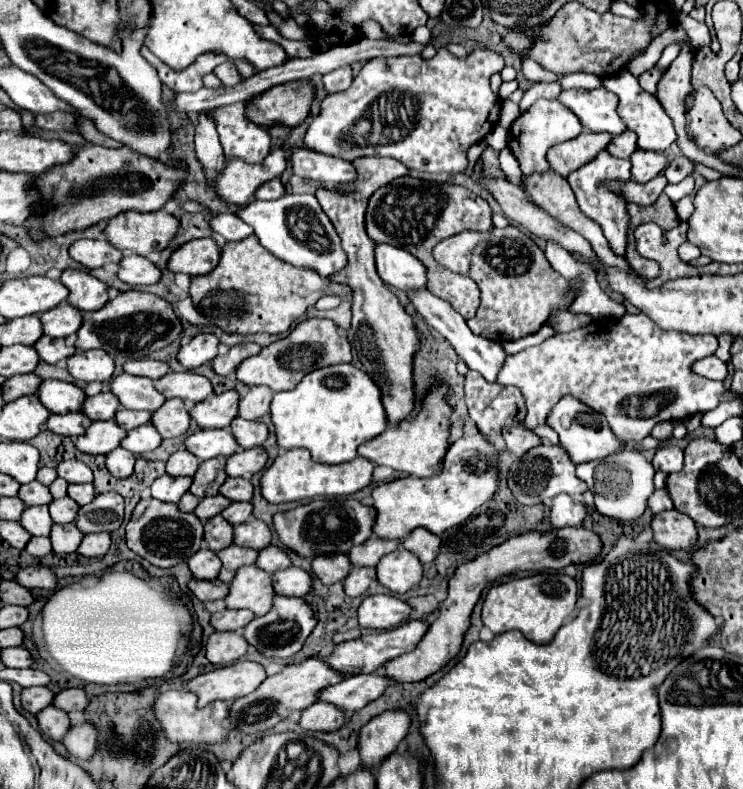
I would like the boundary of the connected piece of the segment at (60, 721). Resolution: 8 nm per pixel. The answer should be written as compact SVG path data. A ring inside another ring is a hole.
M48 706L44 708L42 712L36 714L38 718L38 728L44 736L48 736L50 740L62 740L64 734L68 732L70 728L70 720L68 720L68 714L66 712L60 712L58 708L54 706Z

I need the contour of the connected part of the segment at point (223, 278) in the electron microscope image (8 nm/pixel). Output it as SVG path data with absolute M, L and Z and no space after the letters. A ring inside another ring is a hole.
M254 234L246 240L224 244L218 266L204 276L192 278L190 284L194 308L204 318L214 320L224 332L236 334L284 334L310 306L316 304L320 296L326 294L342 300L352 298L352 290L348 286L332 286L330 280L316 276L316 272L292 268L292 264L276 260L276 256L272 256L266 248L260 248Z

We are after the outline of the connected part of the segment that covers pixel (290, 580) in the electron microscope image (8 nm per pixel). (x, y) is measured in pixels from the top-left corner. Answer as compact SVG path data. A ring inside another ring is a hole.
M286 568L272 576L274 592L280 596L306 596L312 588L312 576L300 568Z

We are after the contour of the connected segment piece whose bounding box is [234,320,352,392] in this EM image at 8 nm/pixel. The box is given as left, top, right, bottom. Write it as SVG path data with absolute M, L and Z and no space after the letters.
M306 320L300 322L286 338L272 342L270 346L262 348L260 354L250 356L242 364L238 364L234 374L236 380L242 384L268 386L274 392L284 392L296 388L296 384L316 368L350 362L350 360L352 360L350 342L346 334L342 334L332 320Z

